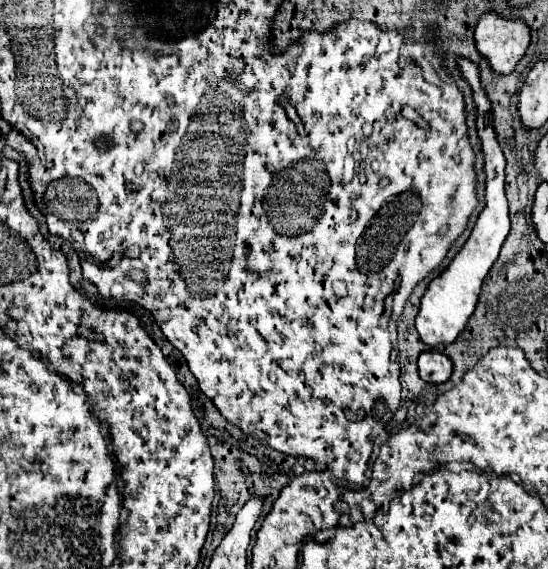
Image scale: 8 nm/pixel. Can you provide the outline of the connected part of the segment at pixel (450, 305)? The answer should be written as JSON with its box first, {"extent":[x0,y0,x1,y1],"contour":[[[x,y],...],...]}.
{"extent":[416,58,510,346],"contour":[[[462,58],[458,62],[462,76],[470,82],[472,92],[474,92],[474,100],[478,104],[478,134],[482,140],[482,150],[484,150],[484,168],[486,168],[486,206],[478,216],[478,222],[470,234],[470,238],[466,240],[466,244],[462,246],[462,250],[456,254],[456,258],[450,262],[450,266],[430,282],[426,294],[422,296],[422,304],[420,304],[420,312],[416,316],[416,330],[420,334],[420,340],[428,346],[438,346],[438,344],[450,344],[456,340],[456,336],[464,330],[468,318],[474,312],[474,306],[478,302],[478,294],[480,294],[480,286],[482,280],[486,278],[488,270],[492,268],[492,264],[498,260],[500,248],[510,232],[510,216],[508,216],[508,200],[506,200],[506,158],[502,152],[502,146],[498,144],[496,138],[496,130],[494,130],[494,122],[490,120],[490,100],[486,96],[486,90],[480,82],[480,70],[478,64]]]}

